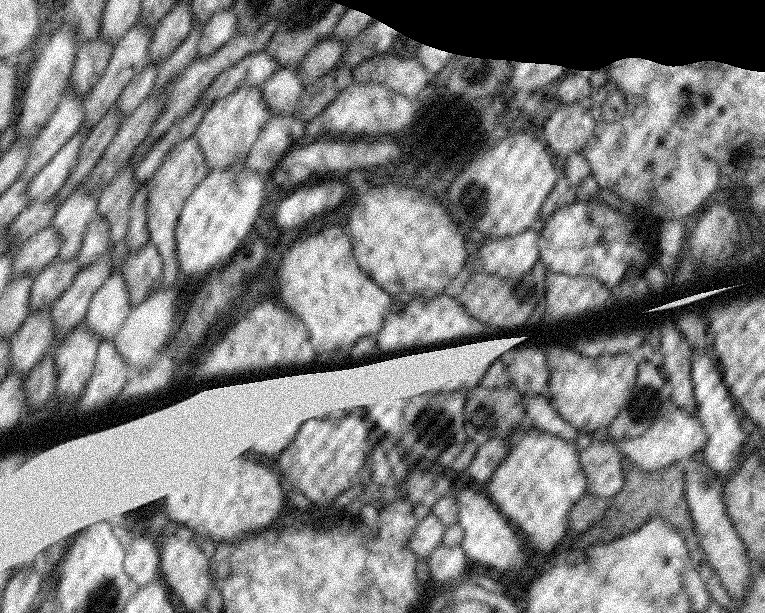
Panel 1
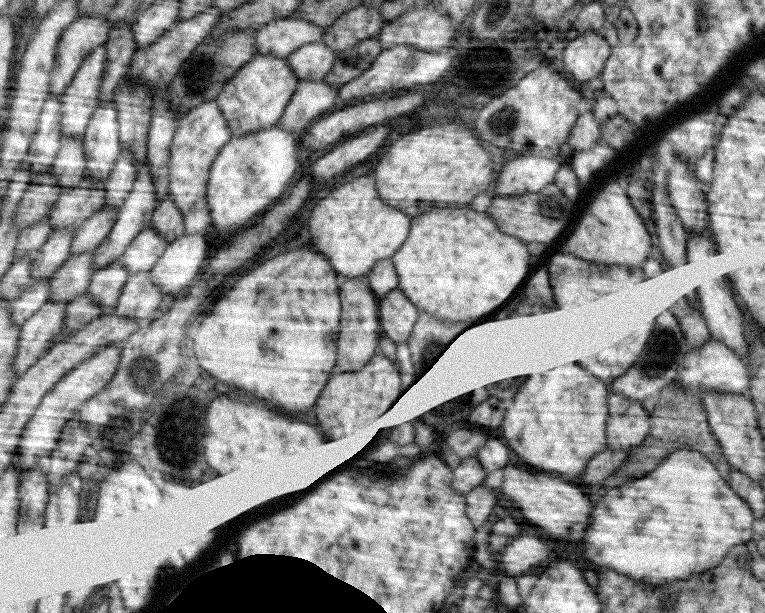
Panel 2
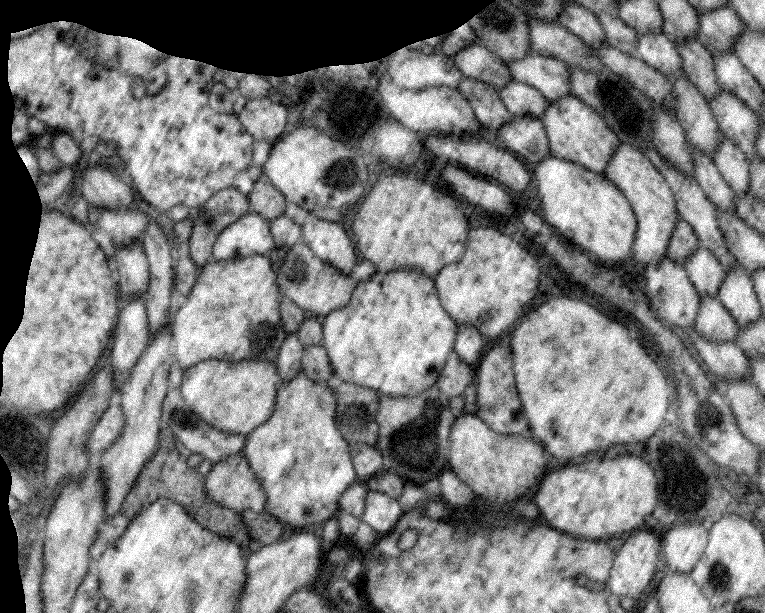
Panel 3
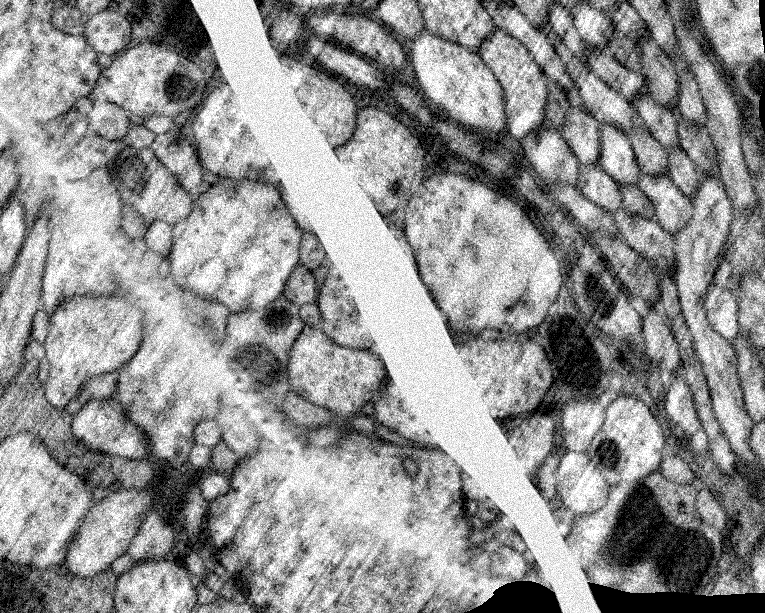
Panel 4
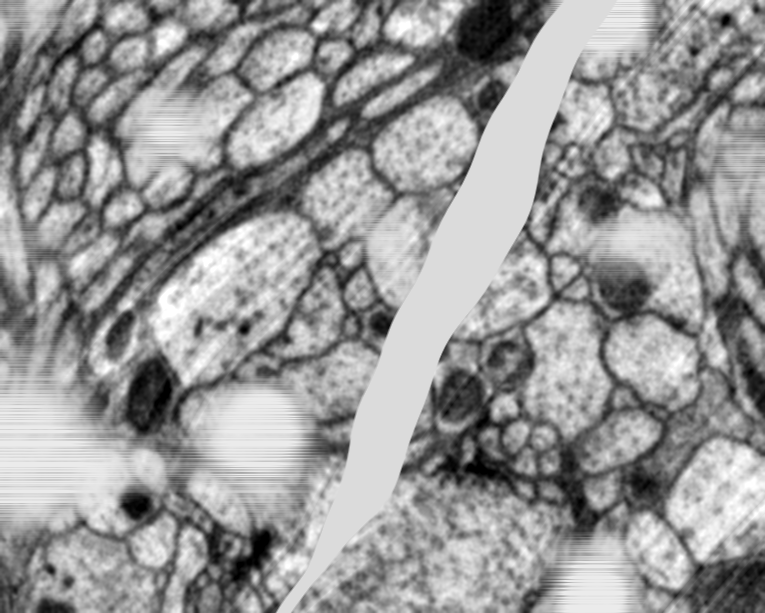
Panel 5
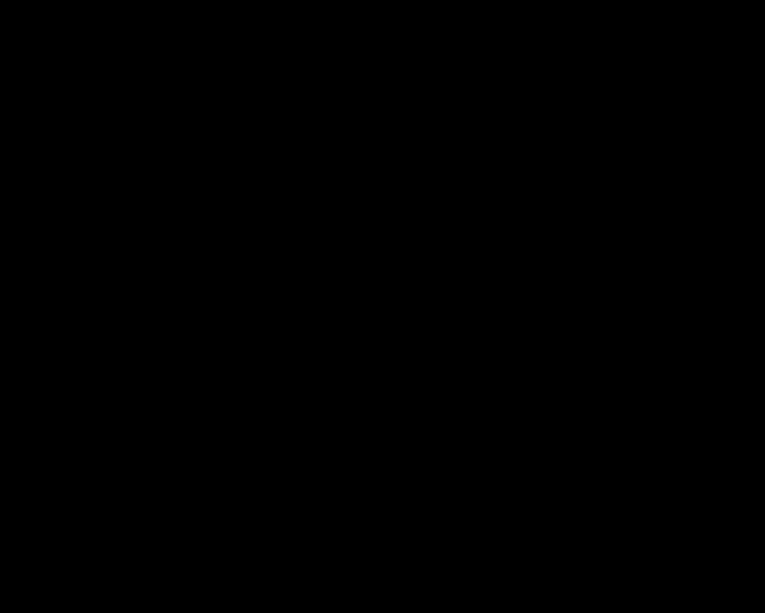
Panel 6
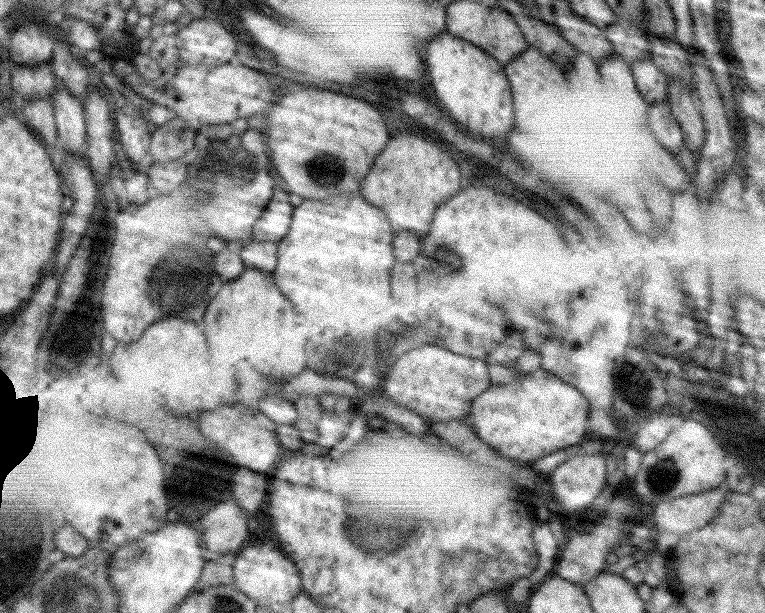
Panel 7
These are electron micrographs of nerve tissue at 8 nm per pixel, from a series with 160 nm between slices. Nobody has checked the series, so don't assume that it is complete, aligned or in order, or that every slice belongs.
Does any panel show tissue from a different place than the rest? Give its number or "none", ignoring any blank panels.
none

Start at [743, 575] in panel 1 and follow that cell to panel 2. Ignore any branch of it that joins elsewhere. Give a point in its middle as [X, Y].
[730, 417]

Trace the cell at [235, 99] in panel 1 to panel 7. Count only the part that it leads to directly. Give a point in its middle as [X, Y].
[483, 22]

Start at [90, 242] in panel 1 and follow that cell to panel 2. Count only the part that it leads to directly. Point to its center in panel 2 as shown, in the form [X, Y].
[120, 184]

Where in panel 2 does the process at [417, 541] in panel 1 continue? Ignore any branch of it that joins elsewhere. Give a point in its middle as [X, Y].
[470, 475]

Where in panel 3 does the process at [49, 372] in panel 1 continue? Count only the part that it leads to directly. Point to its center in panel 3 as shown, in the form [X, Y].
[757, 339]

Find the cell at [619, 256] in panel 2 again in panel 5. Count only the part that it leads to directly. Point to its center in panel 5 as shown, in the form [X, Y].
[648, 264]

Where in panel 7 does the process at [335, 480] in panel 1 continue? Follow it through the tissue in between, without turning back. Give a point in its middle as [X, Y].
[436, 384]

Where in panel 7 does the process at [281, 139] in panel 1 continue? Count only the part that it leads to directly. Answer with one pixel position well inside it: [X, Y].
[425, 18]

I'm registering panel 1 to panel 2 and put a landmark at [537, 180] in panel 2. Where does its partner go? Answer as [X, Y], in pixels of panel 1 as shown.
[519, 261]

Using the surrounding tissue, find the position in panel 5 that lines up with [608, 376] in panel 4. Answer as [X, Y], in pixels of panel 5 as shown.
[115, 431]

